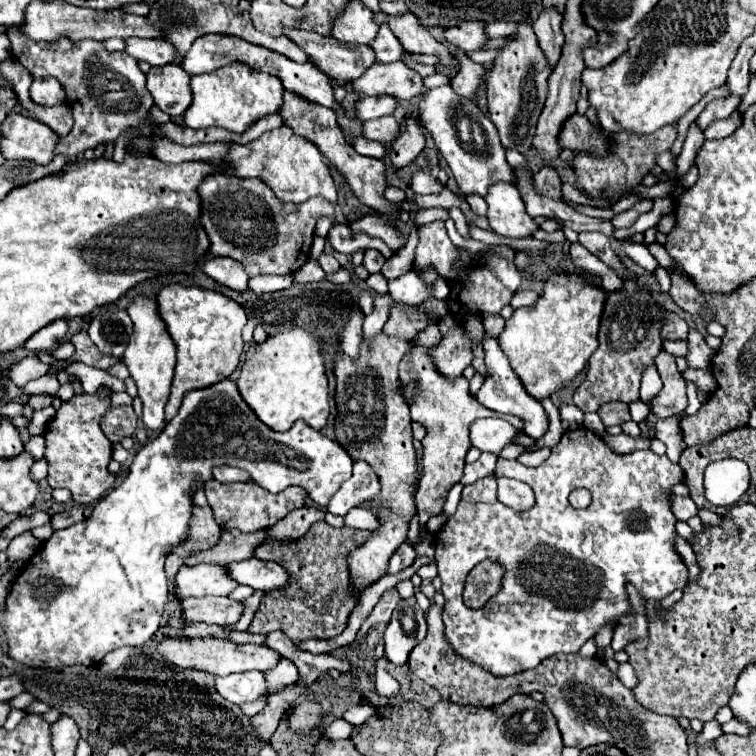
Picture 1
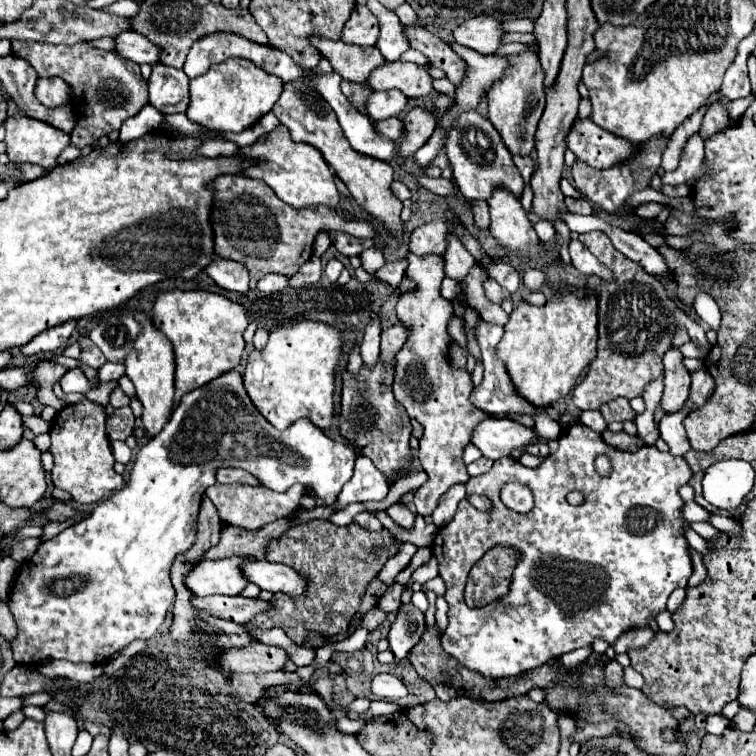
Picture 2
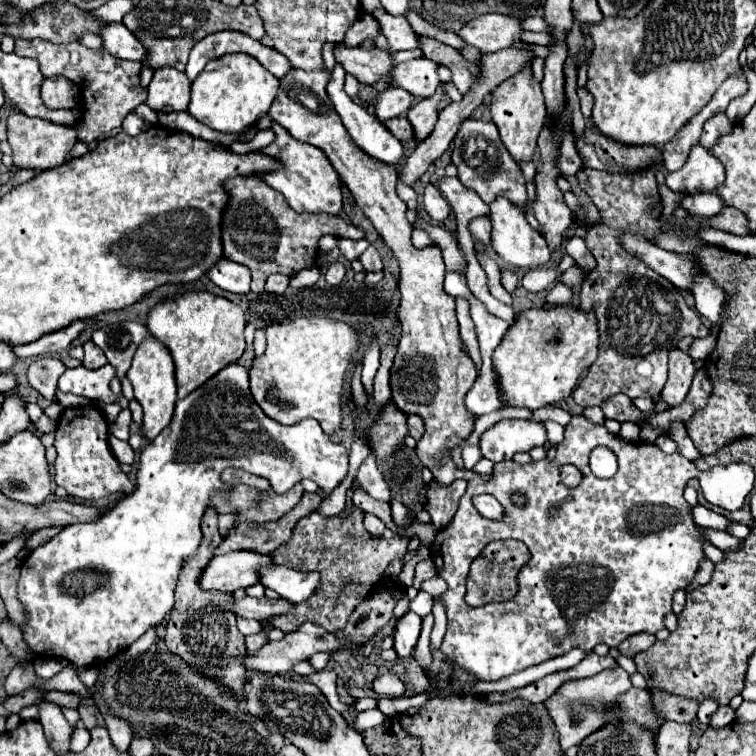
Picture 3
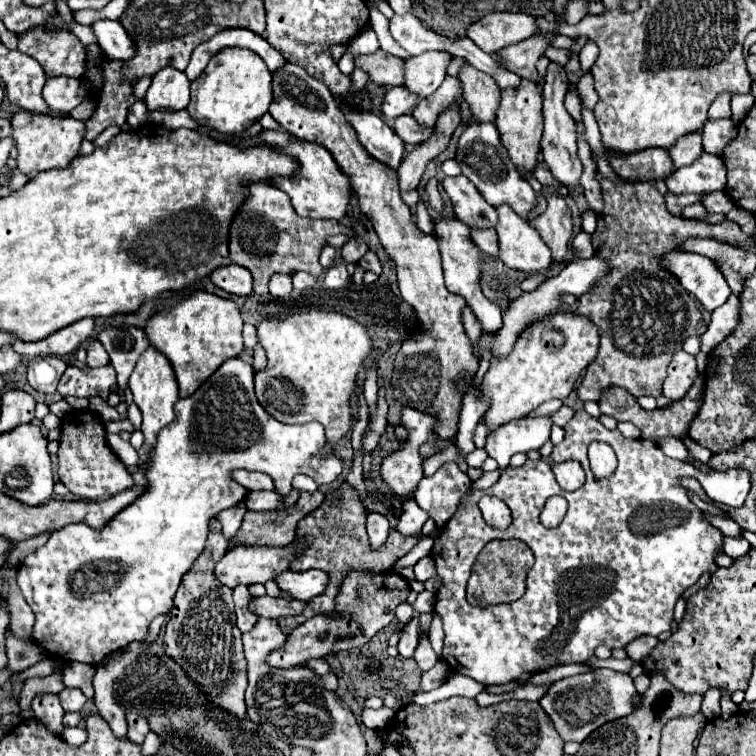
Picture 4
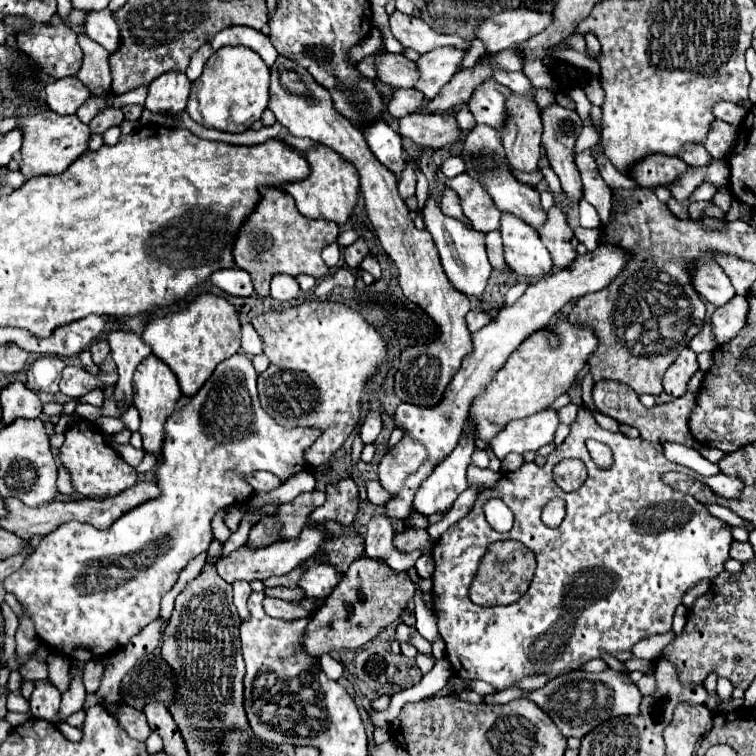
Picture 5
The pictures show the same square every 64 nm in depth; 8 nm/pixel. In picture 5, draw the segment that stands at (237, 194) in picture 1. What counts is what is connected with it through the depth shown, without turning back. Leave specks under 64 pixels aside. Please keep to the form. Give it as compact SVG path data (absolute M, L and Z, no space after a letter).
M260 186L260 202L256 208L248 214L246 222L240 226L232 256L238 268L250 272L254 282L254 292L258 296L268 296L270 292L270 280L276 274L310 274L316 280L322 280L328 274L328 266L322 262L320 252L324 246L336 242L338 236L338 224L326 222L326 220L308 220L296 212L296 204L288 192L276 188L276 186Z

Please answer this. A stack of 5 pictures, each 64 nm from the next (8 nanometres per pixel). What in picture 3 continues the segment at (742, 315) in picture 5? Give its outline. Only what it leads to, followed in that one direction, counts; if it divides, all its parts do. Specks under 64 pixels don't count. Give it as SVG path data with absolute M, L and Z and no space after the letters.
M710 330L708 338L704 340L694 340L694 344L690 344L692 348L688 350L688 354L694 358L694 360L706 360L706 356L714 350L716 346L716 336L712 332L718 332L718 330Z

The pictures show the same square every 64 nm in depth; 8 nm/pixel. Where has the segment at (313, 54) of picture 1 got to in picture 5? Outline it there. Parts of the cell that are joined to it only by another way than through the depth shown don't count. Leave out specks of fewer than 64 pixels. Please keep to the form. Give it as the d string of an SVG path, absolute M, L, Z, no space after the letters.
M378 54L374 68L378 80L392 88L412 88L412 84L416 84L416 66L402 54Z

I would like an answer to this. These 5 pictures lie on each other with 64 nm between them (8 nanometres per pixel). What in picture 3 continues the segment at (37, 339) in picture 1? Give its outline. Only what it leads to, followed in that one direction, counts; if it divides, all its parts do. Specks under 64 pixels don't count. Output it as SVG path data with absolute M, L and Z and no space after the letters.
M76 320L66 328L60 328L56 332L44 334L38 340L30 342L30 344L22 344L22 346L14 346L20 348L20 358L28 358L28 356L46 356L46 354L60 354L66 352L72 344L74 338L78 338L78 334L84 330L84 322Z

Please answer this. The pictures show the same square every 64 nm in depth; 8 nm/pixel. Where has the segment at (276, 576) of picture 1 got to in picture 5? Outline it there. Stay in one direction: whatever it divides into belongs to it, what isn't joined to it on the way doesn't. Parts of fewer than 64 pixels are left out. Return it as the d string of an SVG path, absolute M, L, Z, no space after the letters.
M312 566L298 580L298 588L304 590L306 598L326 598L332 588L340 582L340 574L332 566Z

